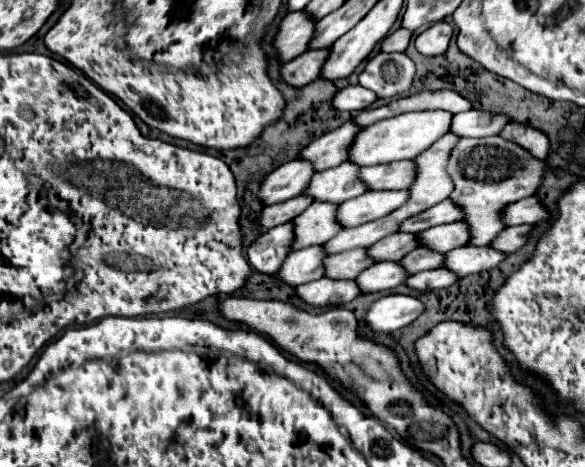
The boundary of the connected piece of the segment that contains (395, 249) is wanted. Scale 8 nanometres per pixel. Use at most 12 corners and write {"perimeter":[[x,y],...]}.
{"perimeter":[[395,232],[367,248],[373,262],[401,260],[413,236]]}

